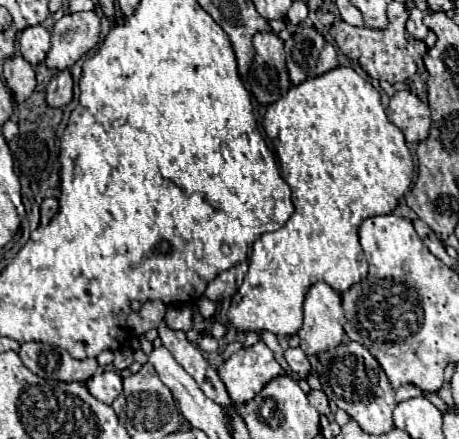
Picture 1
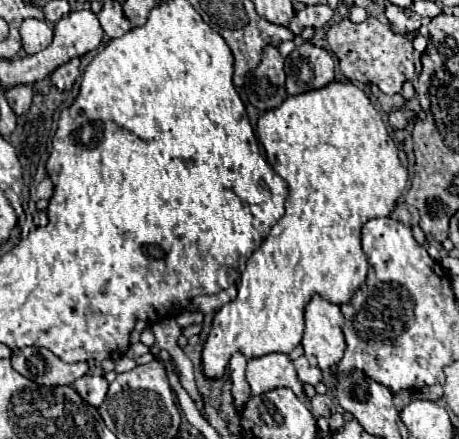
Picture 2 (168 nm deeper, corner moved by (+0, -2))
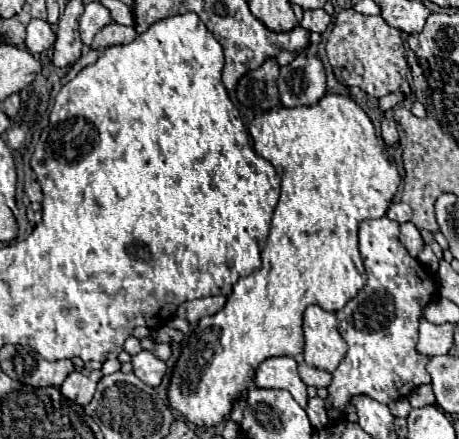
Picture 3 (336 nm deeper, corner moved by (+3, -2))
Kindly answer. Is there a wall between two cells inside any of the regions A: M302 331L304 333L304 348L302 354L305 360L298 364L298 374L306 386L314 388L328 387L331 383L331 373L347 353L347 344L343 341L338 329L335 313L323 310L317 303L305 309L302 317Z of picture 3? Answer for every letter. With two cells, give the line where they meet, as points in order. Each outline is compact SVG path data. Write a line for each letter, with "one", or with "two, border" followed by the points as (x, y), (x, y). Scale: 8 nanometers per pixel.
A: two, border (304, 360), (308, 365), (318, 367), (330, 373)

